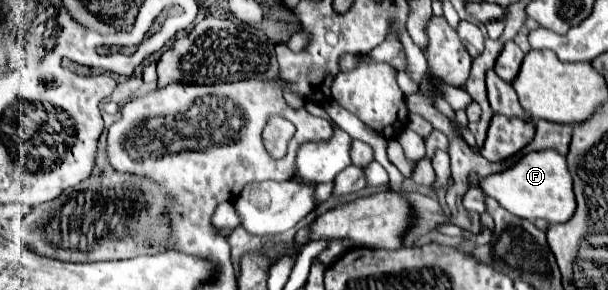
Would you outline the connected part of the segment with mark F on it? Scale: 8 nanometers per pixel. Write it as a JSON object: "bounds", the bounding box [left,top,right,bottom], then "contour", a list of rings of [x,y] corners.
{"bounds":[479,149,577,223],"contour":[[[553,149],[527,153],[523,159],[519,159],[517,165],[511,169],[489,175],[487,179],[479,181],[479,187],[493,199],[501,203],[509,213],[535,221],[535,219],[547,219],[549,223],[565,223],[573,217],[577,203],[573,193],[573,179],[567,169],[567,161],[561,153]]]}

